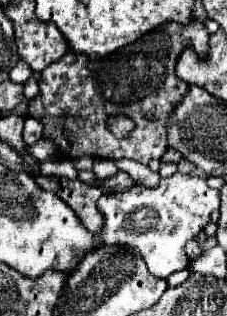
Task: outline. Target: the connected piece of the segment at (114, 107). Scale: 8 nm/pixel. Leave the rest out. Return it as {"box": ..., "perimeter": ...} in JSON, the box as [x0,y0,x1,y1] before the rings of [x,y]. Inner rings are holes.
{"box":[28,18,208,164],"perimeter":[[[196,18],[186,24],[180,26],[176,22],[168,22],[164,26],[164,46],[160,46],[160,38],[154,38],[154,30],[150,30],[150,34],[144,34],[142,38],[138,38],[136,42],[132,42],[130,46],[124,46],[122,50],[106,56],[106,58],[98,58],[92,60],[88,64],[88,58],[84,54],[78,52],[66,52],[58,62],[46,66],[46,70],[42,70],[42,76],[38,80],[40,92],[38,96],[34,96],[28,102],[28,116],[36,118],[44,124],[44,138],[52,140],[58,148],[58,158],[62,160],[76,160],[82,156],[90,156],[90,158],[100,158],[100,160],[122,160],[122,158],[132,158],[140,164],[148,164],[152,158],[162,158],[162,154],[166,152],[166,120],[168,114],[172,112],[172,106],[176,106],[182,96],[188,92],[188,84],[180,82],[174,74],[174,66],[178,56],[162,56],[160,50],[170,50],[170,52],[182,52],[186,46],[192,46],[196,52],[206,52],[208,50],[208,32],[204,28],[202,22],[198,22]],[[160,94],[164,96],[166,102],[166,112],[160,112],[156,106]],[[154,112],[154,120],[146,120],[146,114]],[[112,116],[126,116],[130,120],[136,122],[136,128],[130,132],[128,138],[120,140],[116,138],[110,128],[108,128],[108,118]]]}

